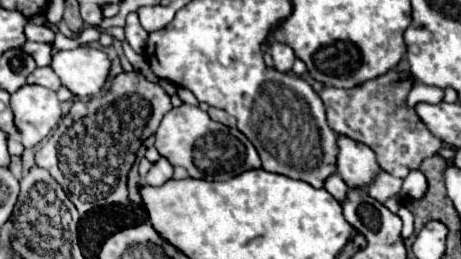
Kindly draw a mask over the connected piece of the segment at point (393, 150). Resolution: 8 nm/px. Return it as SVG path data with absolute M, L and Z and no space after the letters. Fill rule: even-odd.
M396 69L366 81L354 89L324 87L320 99L324 101L328 125L338 133L354 141L368 145L376 157L378 165L396 177L406 177L412 169L418 169L426 157L436 155L442 149L442 141L430 133L430 129L416 115L414 107L408 107L406 97L414 85L408 73Z

